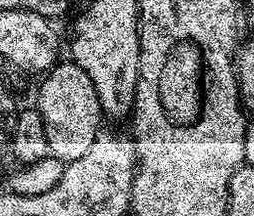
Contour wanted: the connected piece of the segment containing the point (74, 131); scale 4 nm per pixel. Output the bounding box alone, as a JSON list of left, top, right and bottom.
[36,59,104,163]

